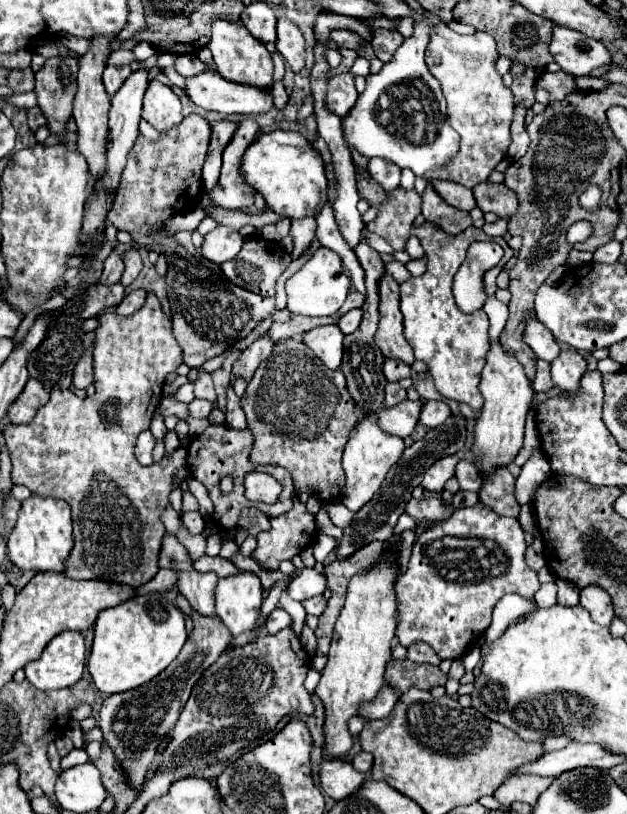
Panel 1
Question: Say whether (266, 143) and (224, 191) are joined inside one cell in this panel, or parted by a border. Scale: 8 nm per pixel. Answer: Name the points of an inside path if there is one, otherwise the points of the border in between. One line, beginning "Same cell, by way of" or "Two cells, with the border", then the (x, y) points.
Two cells, with the border (253, 194), (251, 186), (240, 175), (240, 165), (242, 155), (257, 138)

